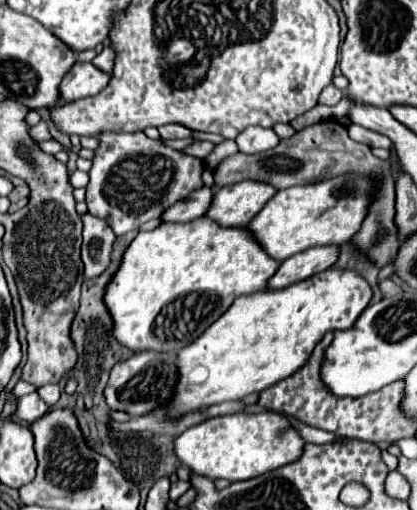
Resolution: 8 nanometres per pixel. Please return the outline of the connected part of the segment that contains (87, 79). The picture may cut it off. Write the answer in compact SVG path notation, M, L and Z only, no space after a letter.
M75 62L61 82L61 98L65 102L71 102L85 96L95 96L109 84L109 80L111 74L101 72L91 62Z

